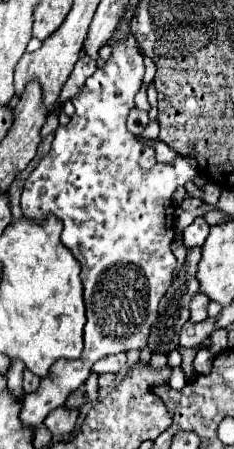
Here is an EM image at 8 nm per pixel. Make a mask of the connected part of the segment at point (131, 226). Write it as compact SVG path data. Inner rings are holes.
M123 16L111 36L113 40L111 58L103 68L97 68L97 72L91 78L87 78L81 92L71 98L71 102L75 104L75 114L71 116L67 126L59 126L55 130L51 152L31 172L21 194L21 210L25 218L33 222L43 222L43 218L53 214L63 222L63 244L73 252L73 256L81 264L81 280L85 288L85 308L87 308L85 348L81 354L83 360L81 358L59 360L53 366L49 378L41 380L39 390L23 398L19 420L31 432L35 432L35 428L43 424L45 416L51 410L59 408L65 402L69 392L77 390L87 380L91 366L97 360L109 354L141 350L147 346L151 324L157 318L159 300L167 292L173 270L177 266L177 258L171 252L171 242L175 238L173 230L175 220L167 204L173 204L171 202L173 192L179 186L193 182L197 176L195 158L177 154L173 164L159 164L155 160L155 148L137 140L125 128L129 104L133 102L143 82L145 66L133 32L129 30L125 38L117 36L121 22Z

